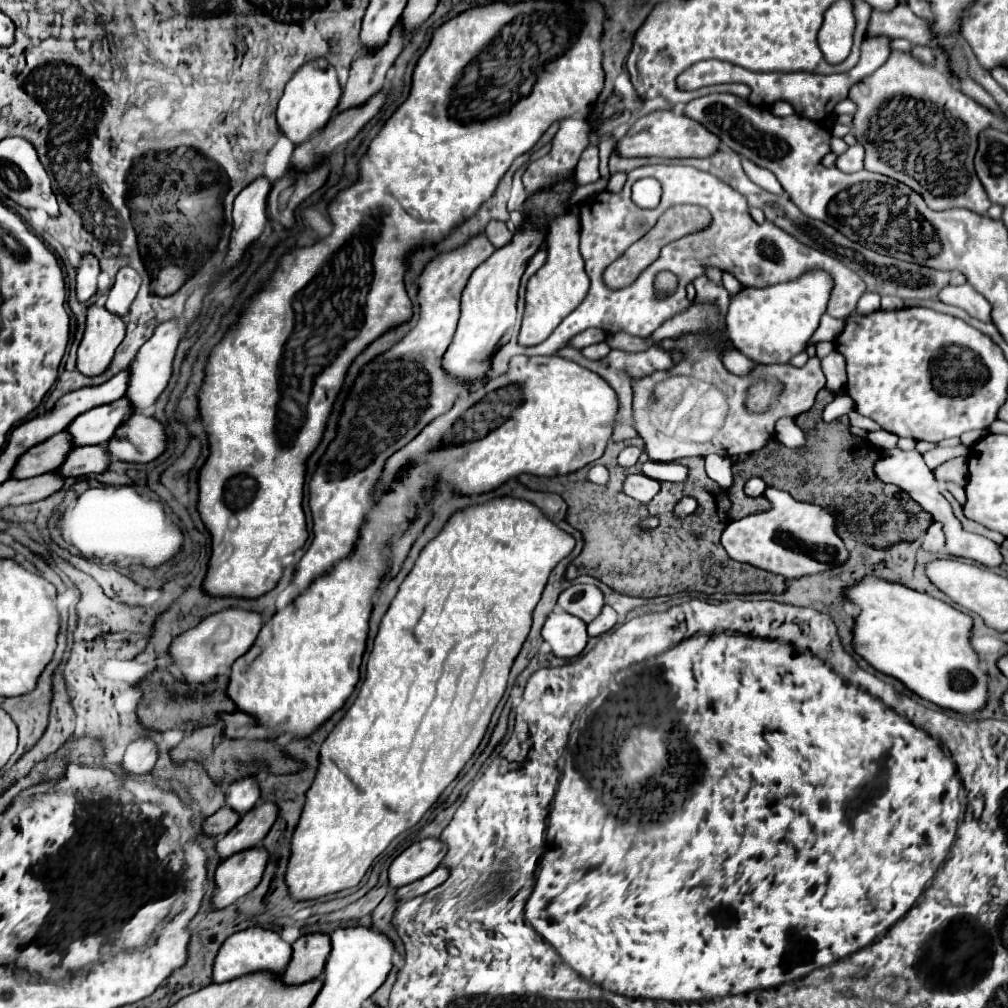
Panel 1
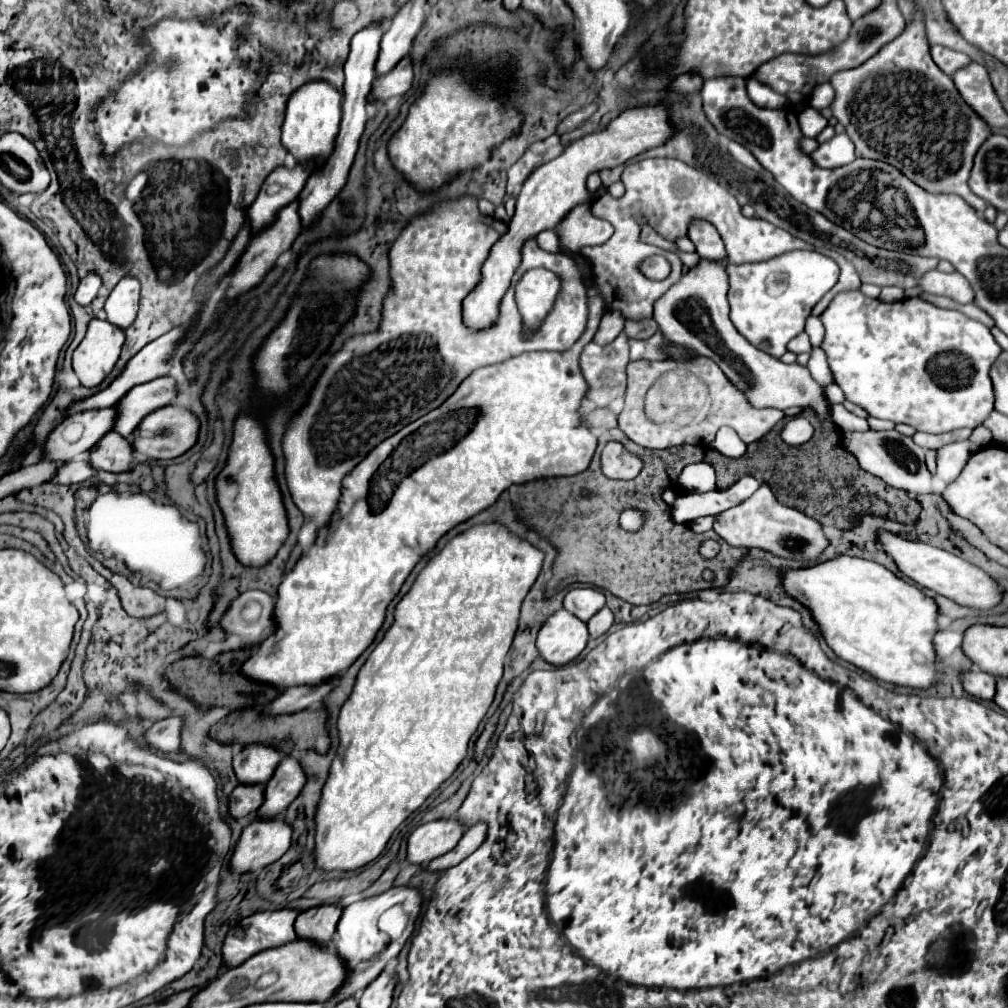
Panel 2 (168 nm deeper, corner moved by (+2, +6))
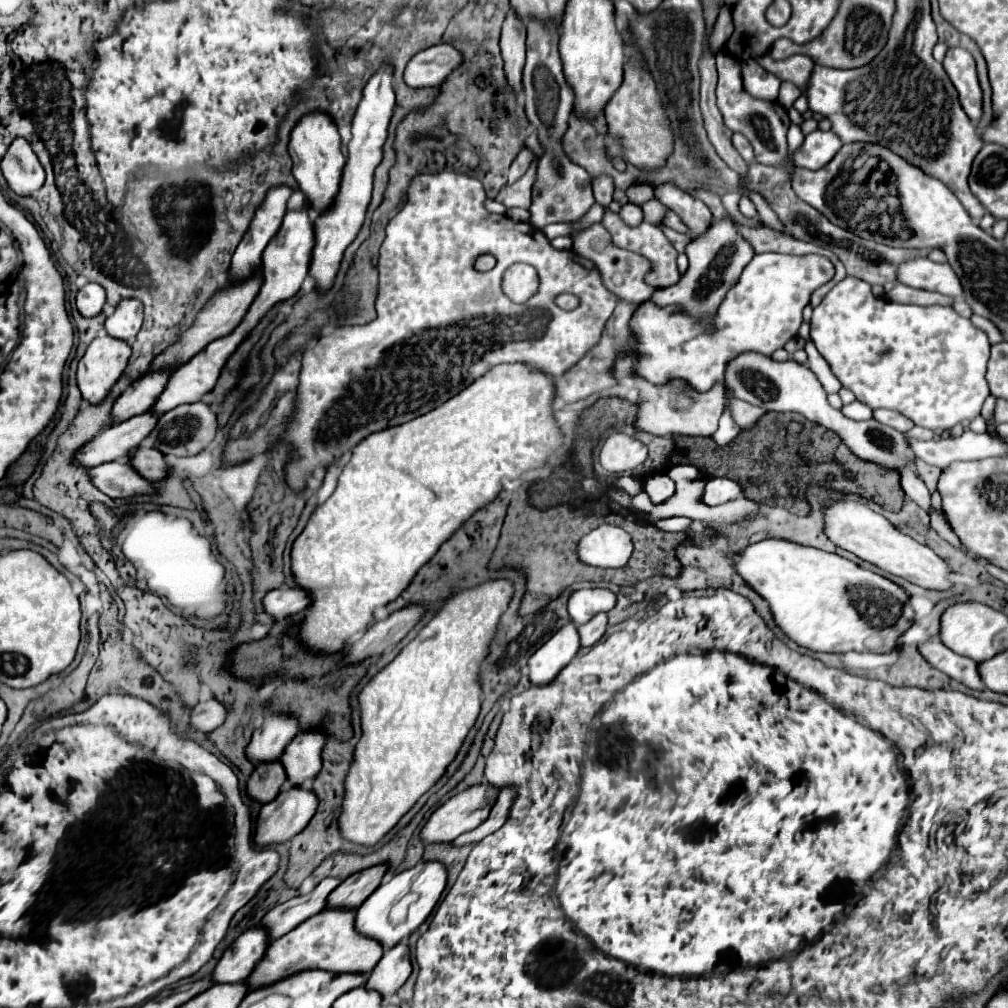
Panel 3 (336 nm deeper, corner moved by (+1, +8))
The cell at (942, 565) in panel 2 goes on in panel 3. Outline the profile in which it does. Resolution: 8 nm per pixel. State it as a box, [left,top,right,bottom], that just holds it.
[824,500,952,590]

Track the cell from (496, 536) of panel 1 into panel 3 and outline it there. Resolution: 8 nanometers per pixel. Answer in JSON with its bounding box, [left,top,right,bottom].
[340,580,512,846]

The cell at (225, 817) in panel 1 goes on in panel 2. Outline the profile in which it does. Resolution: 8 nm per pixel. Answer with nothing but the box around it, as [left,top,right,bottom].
[227,784,263,818]

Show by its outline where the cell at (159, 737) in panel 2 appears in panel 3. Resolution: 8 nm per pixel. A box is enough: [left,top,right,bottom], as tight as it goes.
[192,698,228,732]

